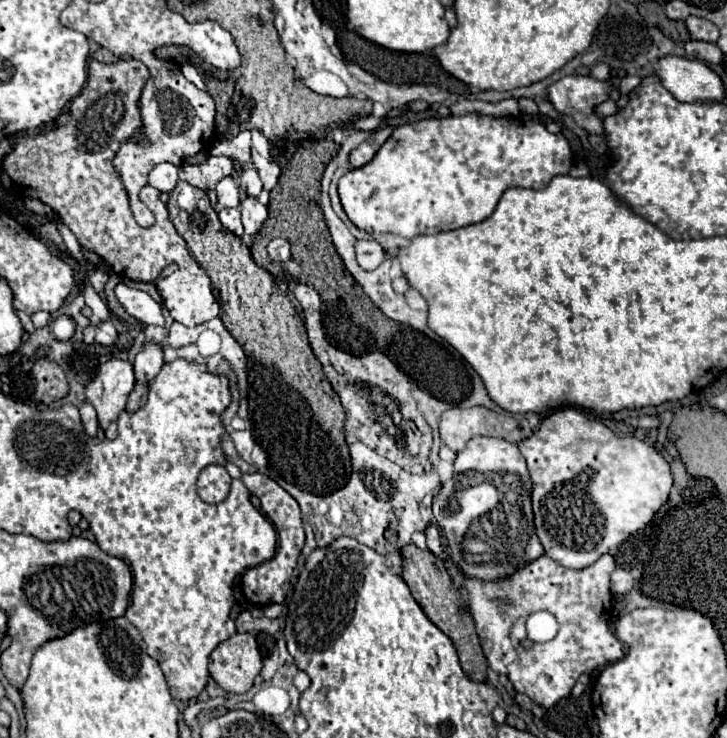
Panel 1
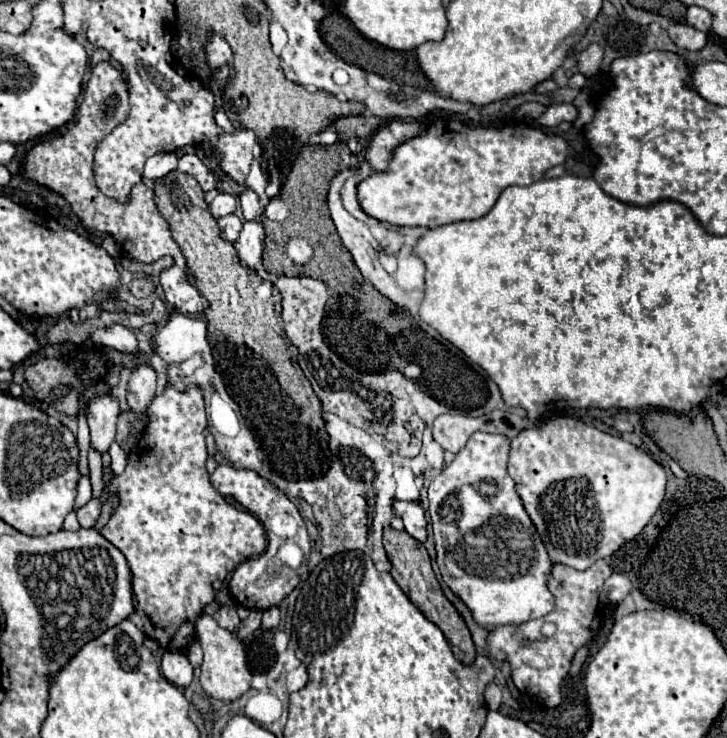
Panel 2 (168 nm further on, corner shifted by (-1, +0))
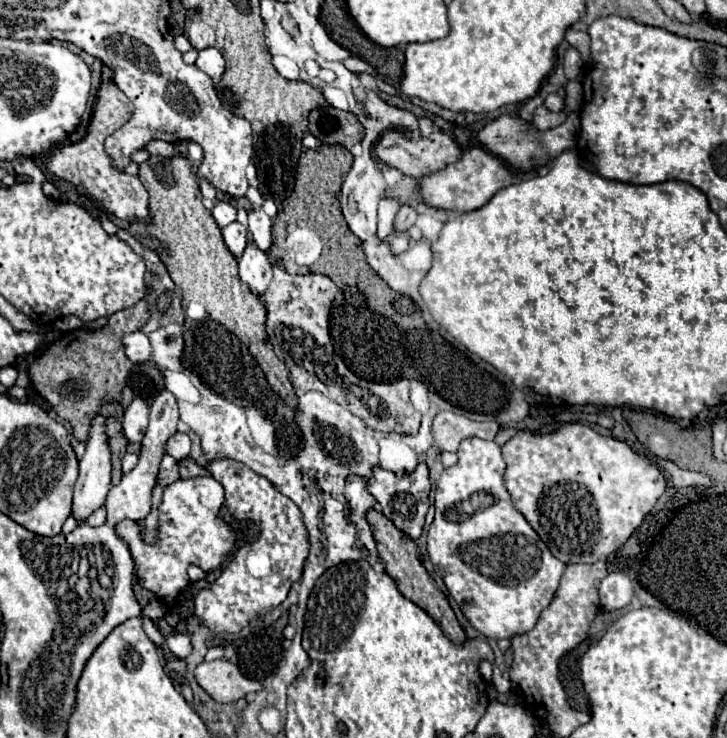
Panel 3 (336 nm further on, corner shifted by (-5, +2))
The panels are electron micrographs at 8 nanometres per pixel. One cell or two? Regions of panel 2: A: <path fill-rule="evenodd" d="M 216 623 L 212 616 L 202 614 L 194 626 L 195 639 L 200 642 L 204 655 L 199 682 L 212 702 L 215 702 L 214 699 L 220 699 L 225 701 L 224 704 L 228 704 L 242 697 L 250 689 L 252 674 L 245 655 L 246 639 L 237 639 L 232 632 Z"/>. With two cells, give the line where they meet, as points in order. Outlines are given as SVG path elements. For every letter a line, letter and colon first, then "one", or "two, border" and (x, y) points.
A: one

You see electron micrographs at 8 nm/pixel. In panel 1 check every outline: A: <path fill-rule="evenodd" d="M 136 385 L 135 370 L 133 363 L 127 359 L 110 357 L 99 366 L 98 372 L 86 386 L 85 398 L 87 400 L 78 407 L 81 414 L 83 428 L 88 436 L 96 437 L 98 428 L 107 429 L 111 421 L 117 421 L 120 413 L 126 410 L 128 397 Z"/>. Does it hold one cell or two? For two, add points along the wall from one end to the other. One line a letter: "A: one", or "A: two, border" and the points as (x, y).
A: two, border (87, 400), (95, 410), (95, 416), (100, 427)

